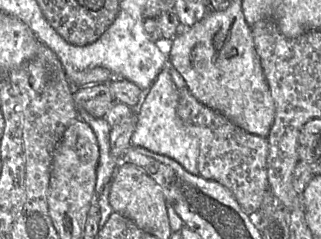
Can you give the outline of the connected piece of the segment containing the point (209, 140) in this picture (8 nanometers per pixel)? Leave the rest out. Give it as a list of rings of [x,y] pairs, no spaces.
[[[179,89],[178,92],[177,115],[187,132],[199,143],[199,175],[228,188],[242,210],[249,216],[255,217],[269,190],[267,171],[269,143],[267,138],[241,129],[220,113],[199,102],[189,89]]]

